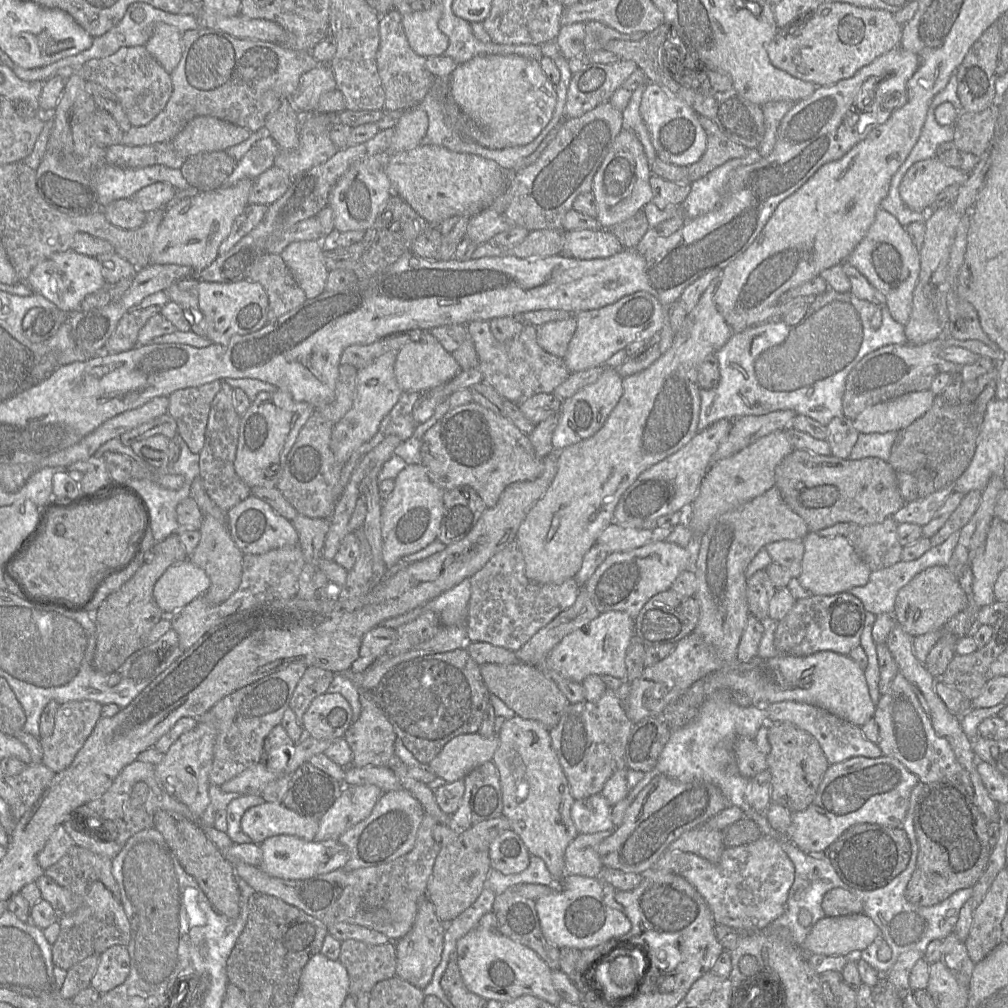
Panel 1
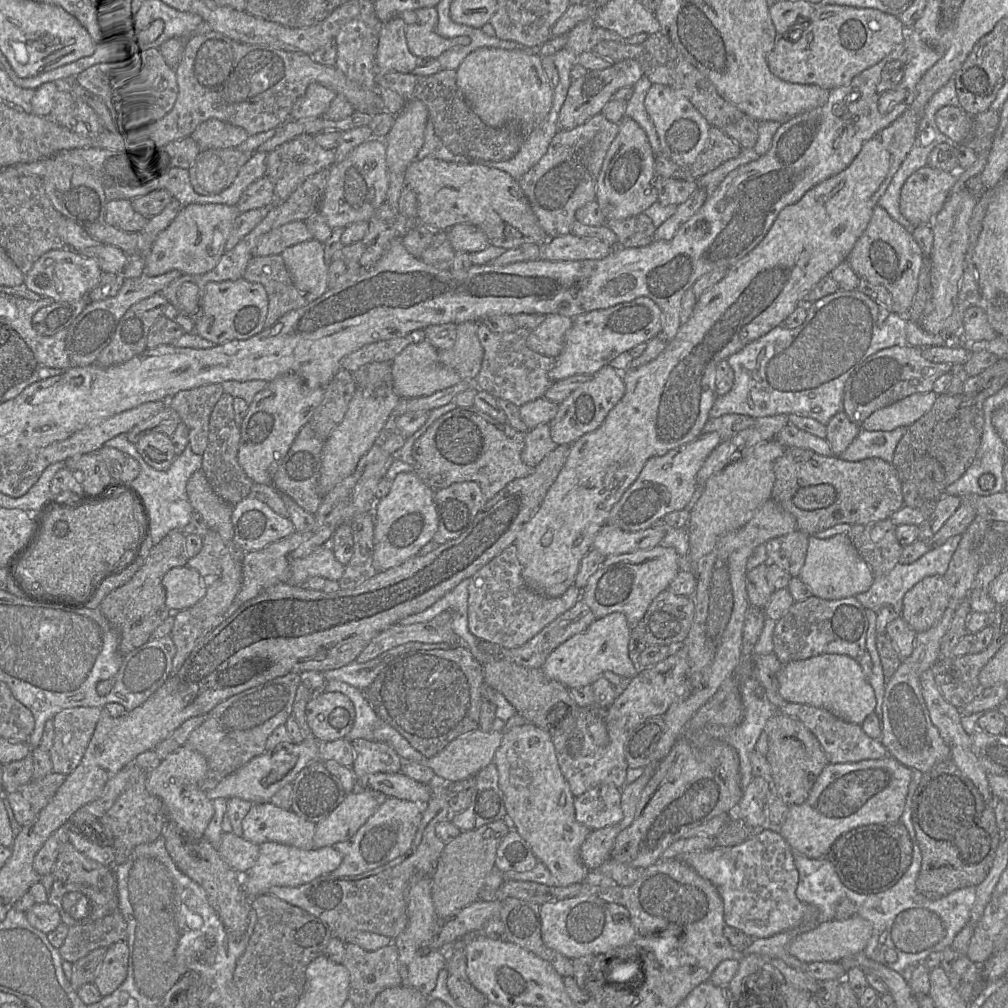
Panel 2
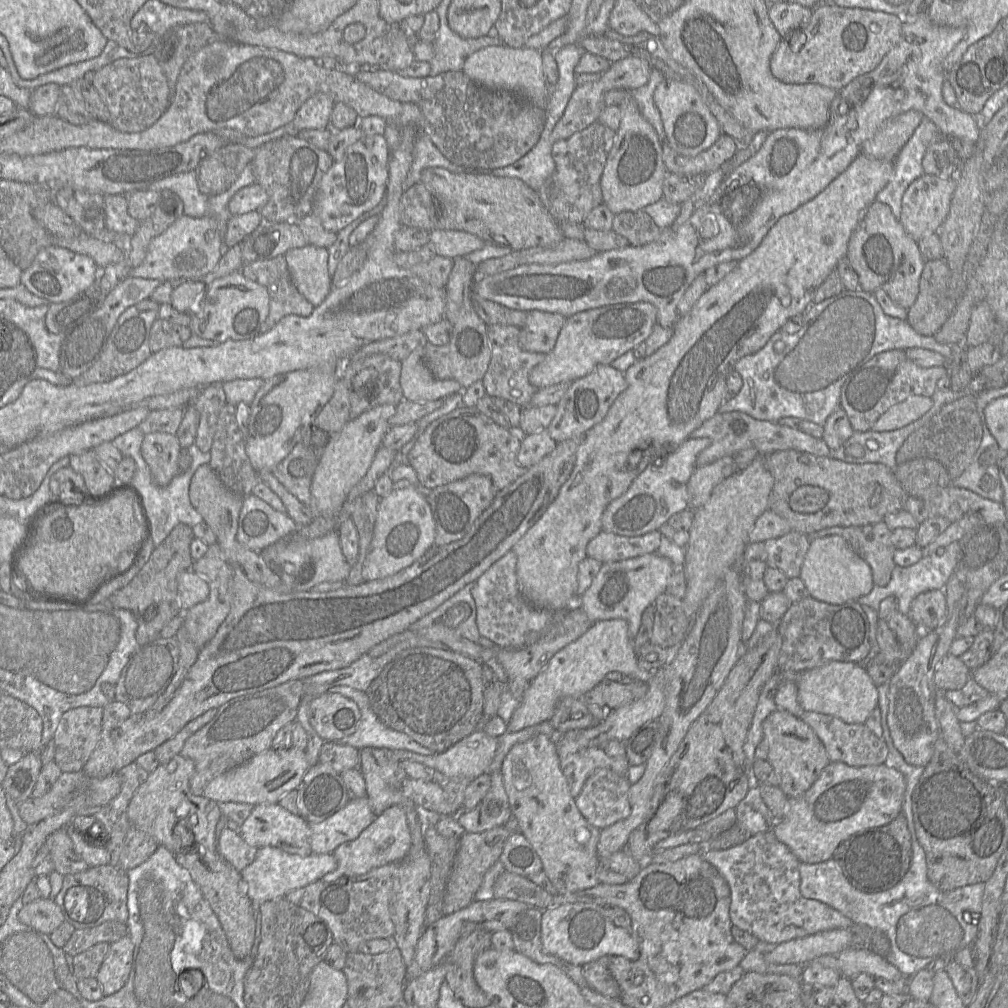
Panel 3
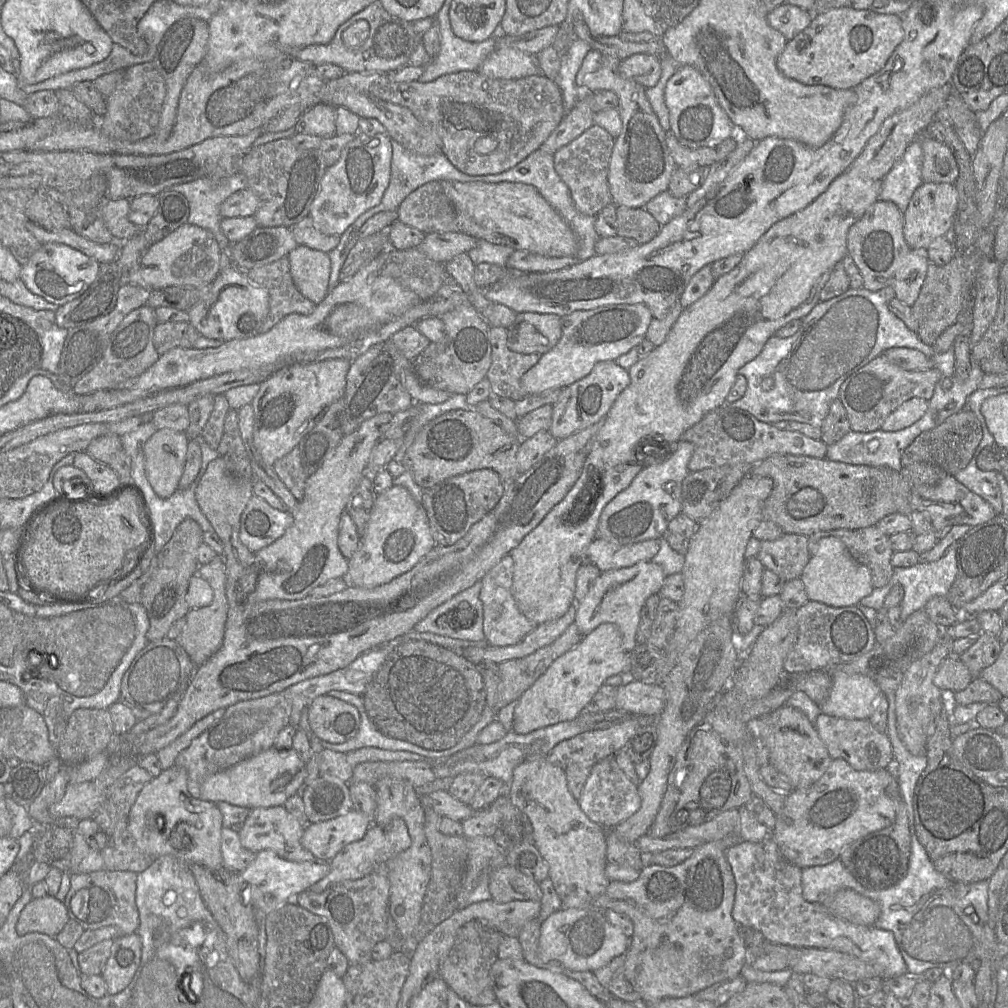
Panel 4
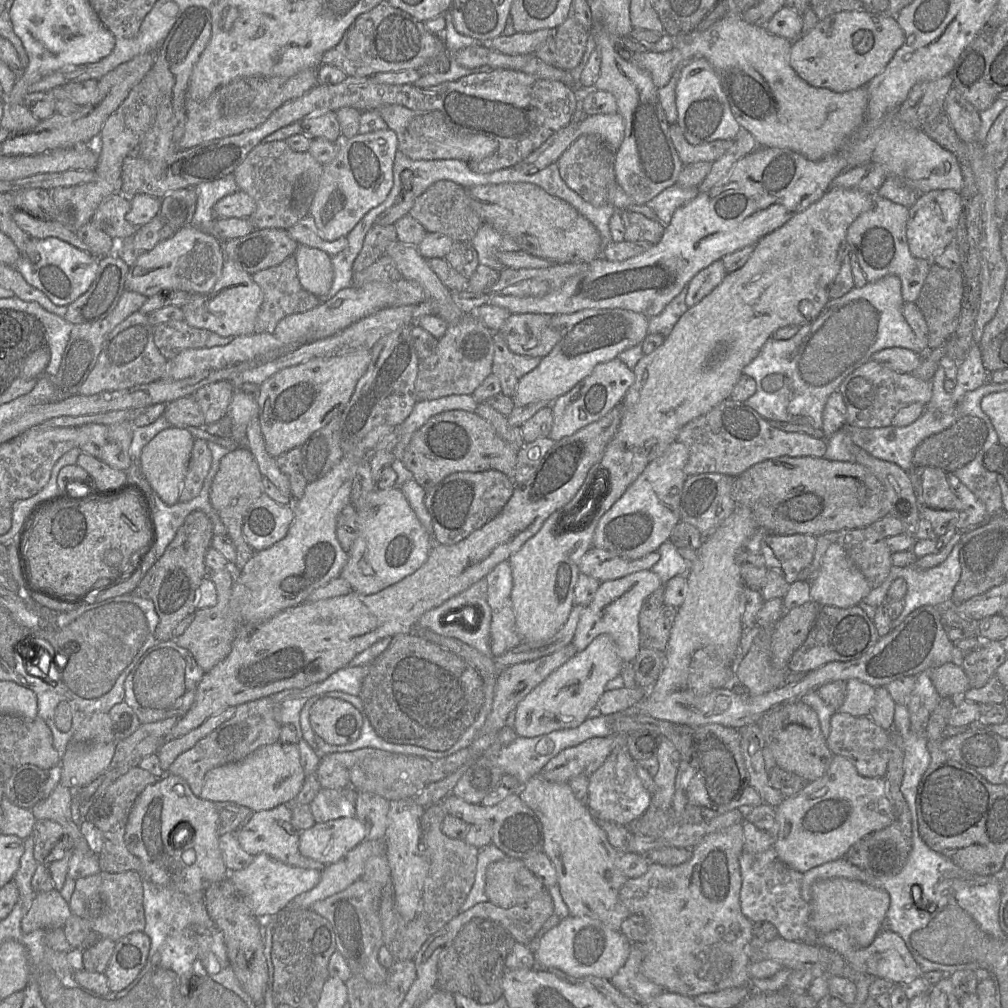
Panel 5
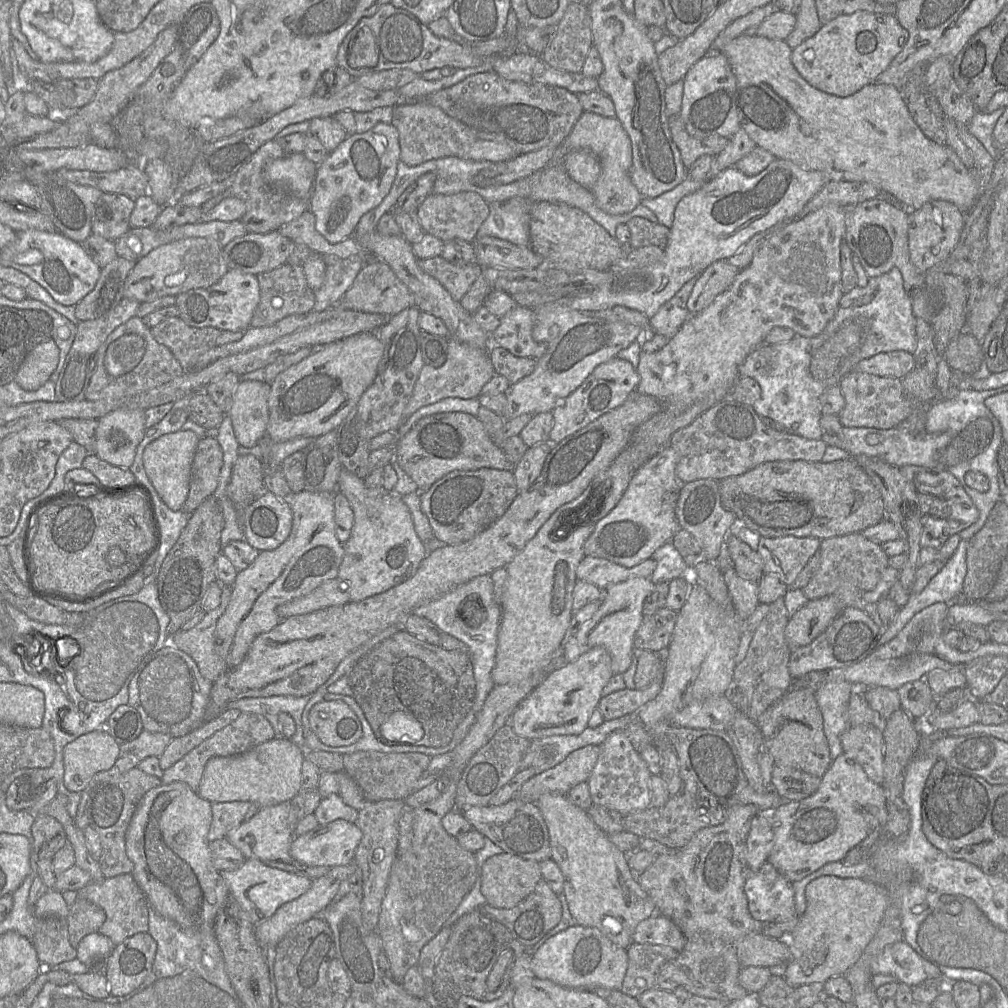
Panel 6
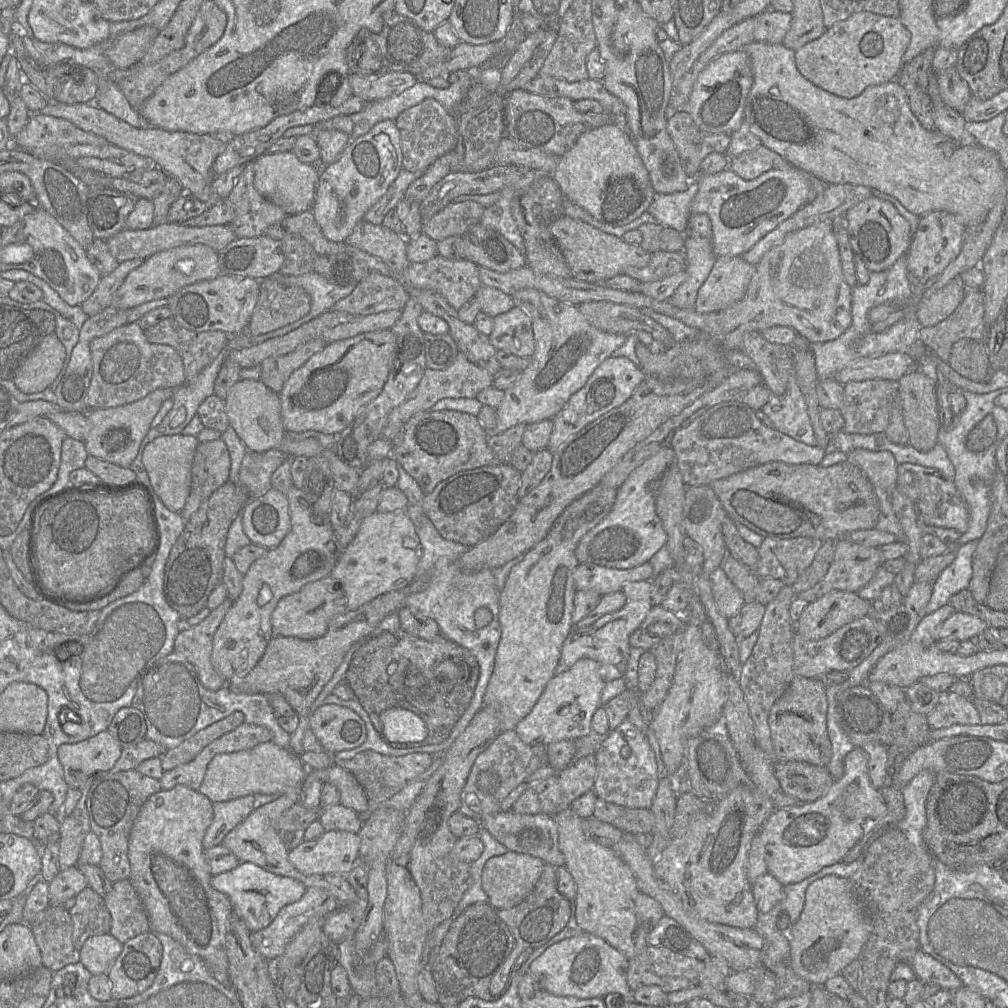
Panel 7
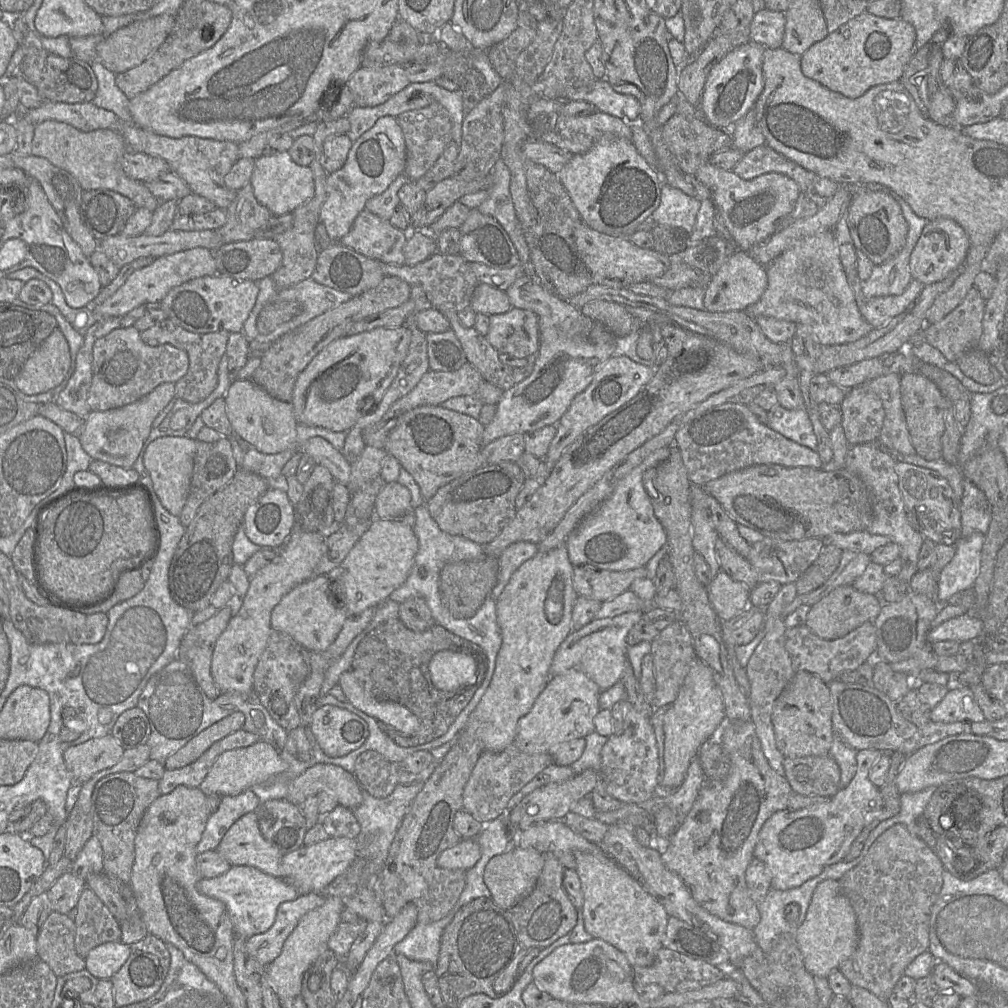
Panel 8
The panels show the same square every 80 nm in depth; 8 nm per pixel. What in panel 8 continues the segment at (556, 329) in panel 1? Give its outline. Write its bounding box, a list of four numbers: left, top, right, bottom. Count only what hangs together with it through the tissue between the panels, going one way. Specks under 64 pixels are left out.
[486,307,539,358]

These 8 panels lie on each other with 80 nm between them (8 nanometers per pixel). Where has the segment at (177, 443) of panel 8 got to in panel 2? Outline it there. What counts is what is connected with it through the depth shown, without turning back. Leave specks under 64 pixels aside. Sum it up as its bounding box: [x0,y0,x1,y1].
[136,433,176,471]

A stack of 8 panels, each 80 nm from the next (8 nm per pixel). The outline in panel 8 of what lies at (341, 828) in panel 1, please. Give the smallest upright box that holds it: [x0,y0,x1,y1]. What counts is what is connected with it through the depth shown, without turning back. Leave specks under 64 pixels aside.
[282,837,358,895]

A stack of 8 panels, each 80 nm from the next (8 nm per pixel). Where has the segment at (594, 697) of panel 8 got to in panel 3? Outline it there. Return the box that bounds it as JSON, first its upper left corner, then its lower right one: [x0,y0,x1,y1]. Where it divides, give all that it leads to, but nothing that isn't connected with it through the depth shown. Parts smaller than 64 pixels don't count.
[507,619,651,733]

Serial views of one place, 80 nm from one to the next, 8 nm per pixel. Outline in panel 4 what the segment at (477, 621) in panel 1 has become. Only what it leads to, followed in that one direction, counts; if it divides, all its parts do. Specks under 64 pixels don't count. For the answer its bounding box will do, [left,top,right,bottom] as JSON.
[479,554,536,646]

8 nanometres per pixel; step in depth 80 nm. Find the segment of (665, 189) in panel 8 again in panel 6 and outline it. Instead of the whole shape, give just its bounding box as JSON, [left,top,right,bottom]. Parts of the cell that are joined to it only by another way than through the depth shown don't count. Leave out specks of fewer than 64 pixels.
[641,178,705,228]

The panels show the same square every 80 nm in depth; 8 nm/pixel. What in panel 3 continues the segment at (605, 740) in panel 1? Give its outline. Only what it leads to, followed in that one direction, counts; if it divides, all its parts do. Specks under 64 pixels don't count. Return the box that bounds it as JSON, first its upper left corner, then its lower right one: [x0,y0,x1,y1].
[559,748,629,798]

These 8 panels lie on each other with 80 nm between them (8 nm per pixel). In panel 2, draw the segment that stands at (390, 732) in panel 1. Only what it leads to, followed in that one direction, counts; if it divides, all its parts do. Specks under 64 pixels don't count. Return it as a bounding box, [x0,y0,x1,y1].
[351,739,403,789]

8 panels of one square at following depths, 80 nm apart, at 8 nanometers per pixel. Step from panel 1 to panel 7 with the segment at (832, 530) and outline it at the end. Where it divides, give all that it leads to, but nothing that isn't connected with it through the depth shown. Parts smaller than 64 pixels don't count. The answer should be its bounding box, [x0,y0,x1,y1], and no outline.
[797,538,883,603]

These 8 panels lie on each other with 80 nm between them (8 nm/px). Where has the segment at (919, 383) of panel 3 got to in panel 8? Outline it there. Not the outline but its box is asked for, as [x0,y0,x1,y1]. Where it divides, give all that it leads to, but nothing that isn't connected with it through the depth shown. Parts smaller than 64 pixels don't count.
[839,386,885,446]

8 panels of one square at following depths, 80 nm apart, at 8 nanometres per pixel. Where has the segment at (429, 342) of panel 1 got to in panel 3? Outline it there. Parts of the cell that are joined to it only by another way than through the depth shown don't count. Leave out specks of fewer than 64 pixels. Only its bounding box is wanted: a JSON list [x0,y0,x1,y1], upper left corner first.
[400,347,463,402]

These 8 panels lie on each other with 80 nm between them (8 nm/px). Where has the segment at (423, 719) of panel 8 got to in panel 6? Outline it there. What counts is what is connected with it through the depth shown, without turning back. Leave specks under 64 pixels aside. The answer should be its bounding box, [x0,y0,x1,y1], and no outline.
[345,629,476,747]

